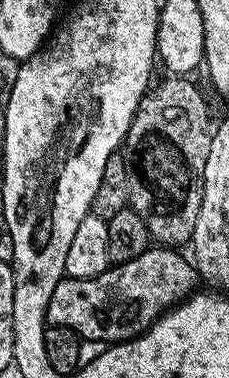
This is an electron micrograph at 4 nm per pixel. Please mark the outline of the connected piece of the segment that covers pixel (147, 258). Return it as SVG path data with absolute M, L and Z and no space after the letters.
M148 248L141 256L112 265L92 278L64 276L45 307L46 321L69 328L88 342L130 342L196 289L197 271L179 254L175 248Z

